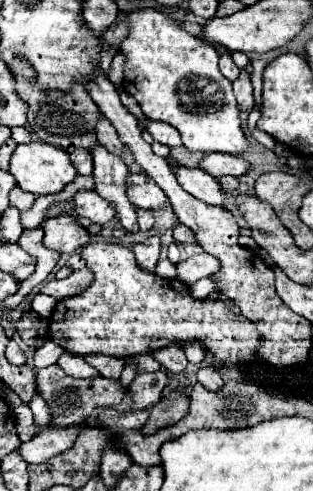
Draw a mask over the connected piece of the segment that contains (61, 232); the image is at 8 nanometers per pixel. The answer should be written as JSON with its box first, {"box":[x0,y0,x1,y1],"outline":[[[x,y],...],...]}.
{"box":[44,215,90,253],"outline":[[[58,215],[44,223],[44,247],[58,253],[74,253],[90,241],[90,235],[84,227],[78,225],[74,215]]]}

